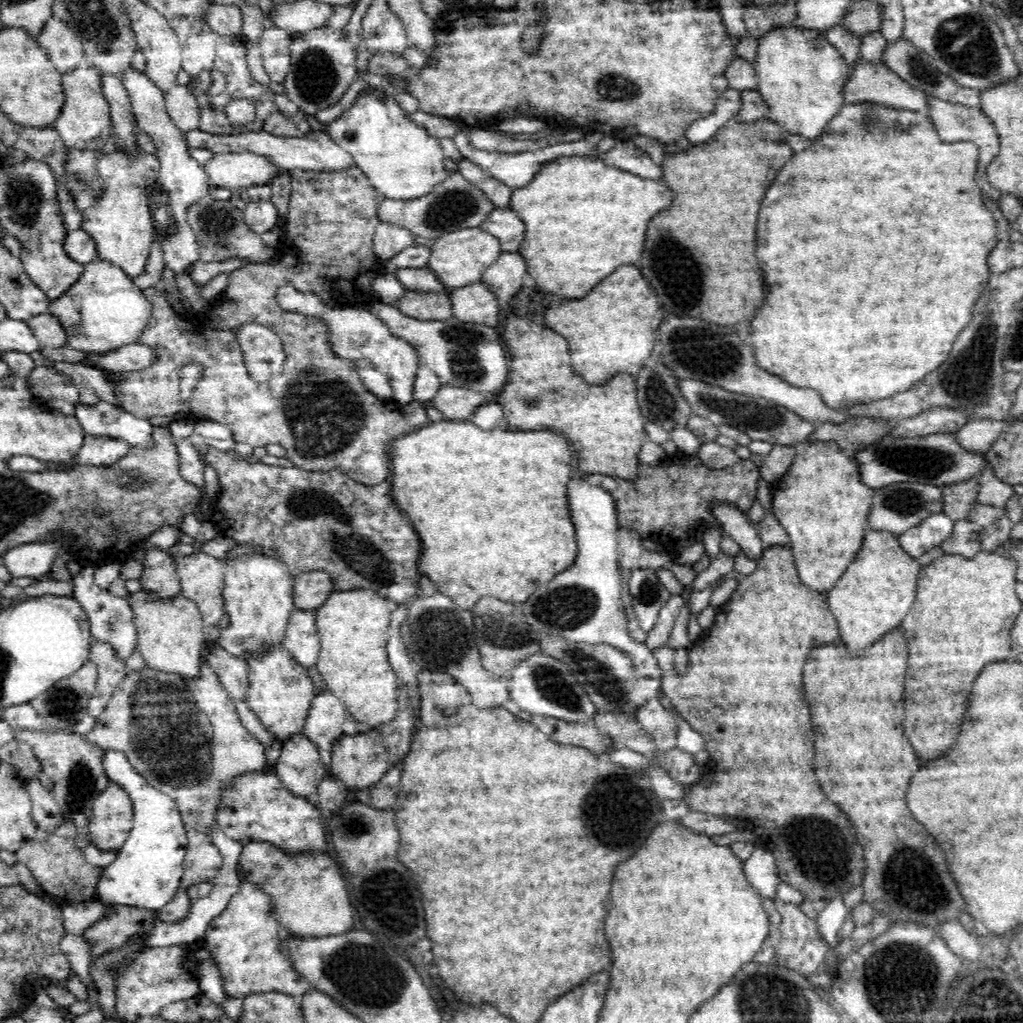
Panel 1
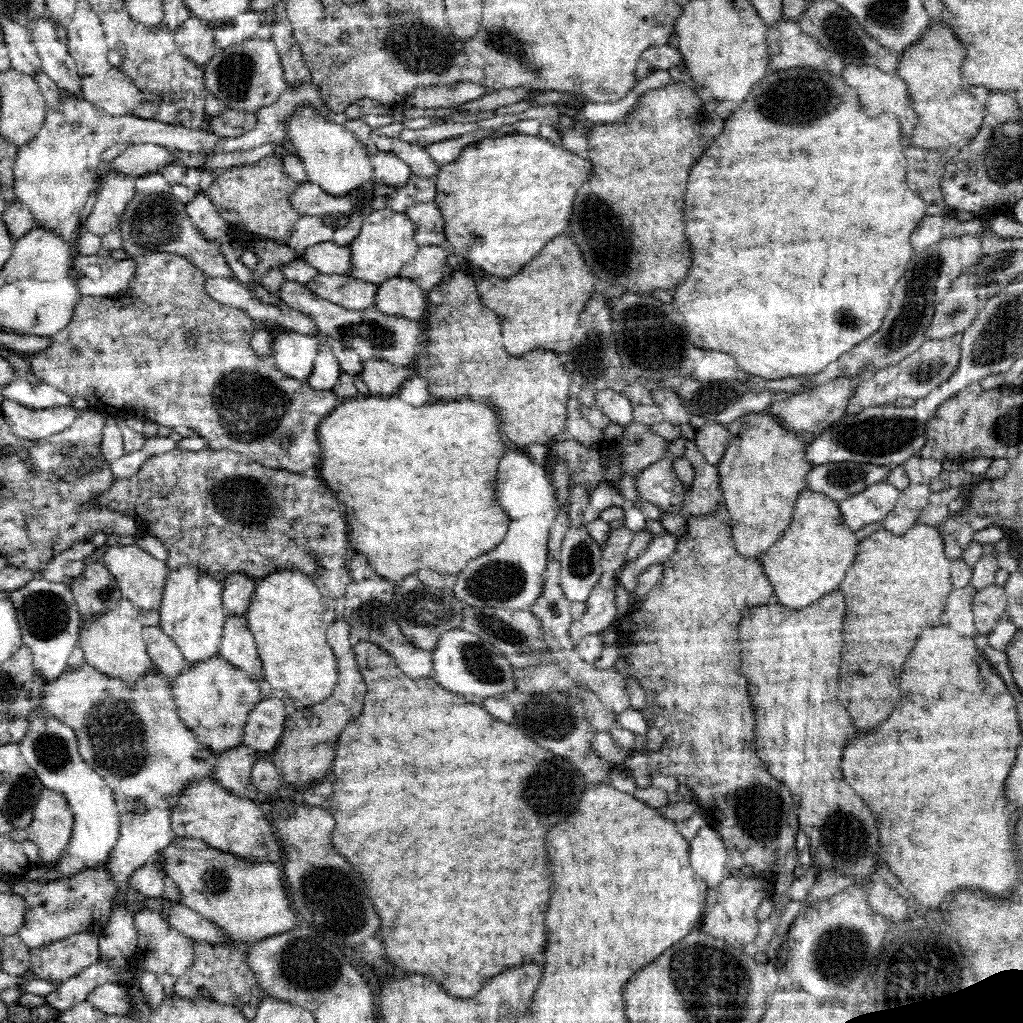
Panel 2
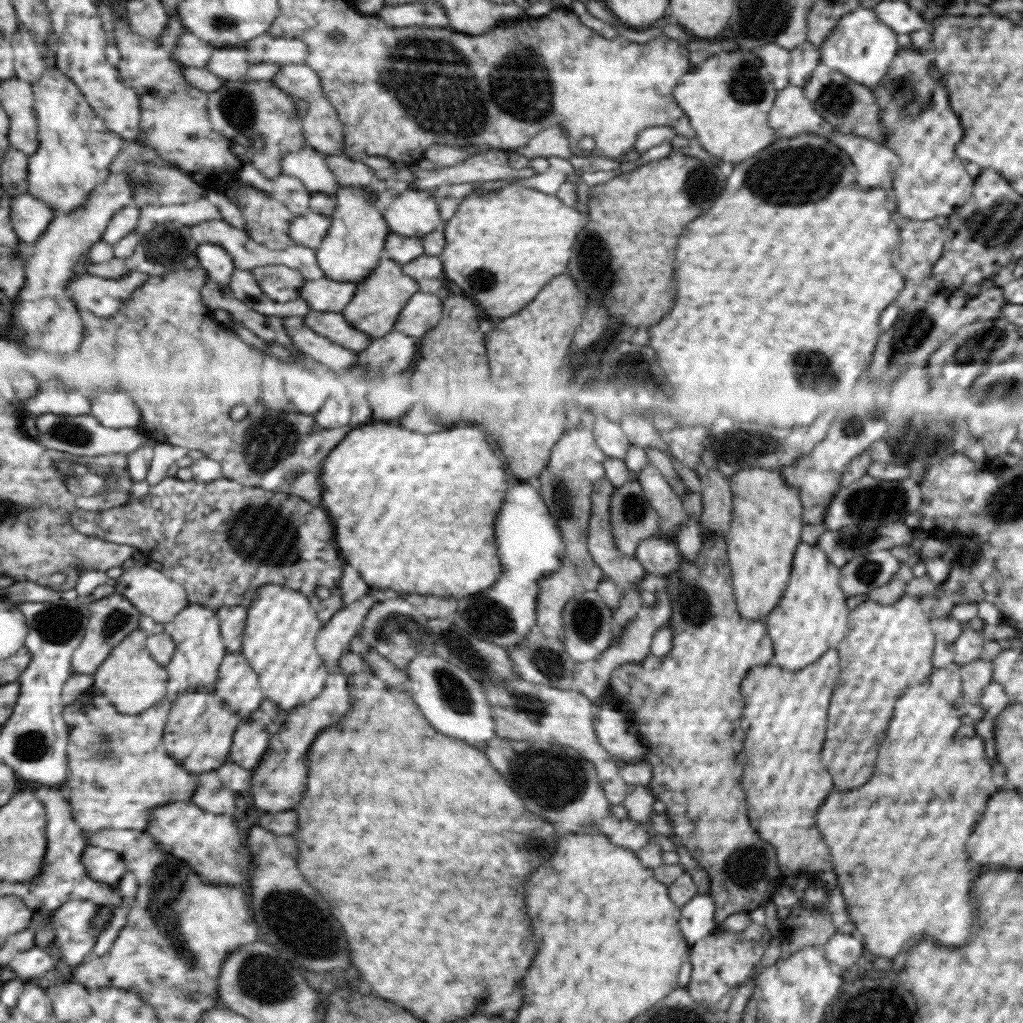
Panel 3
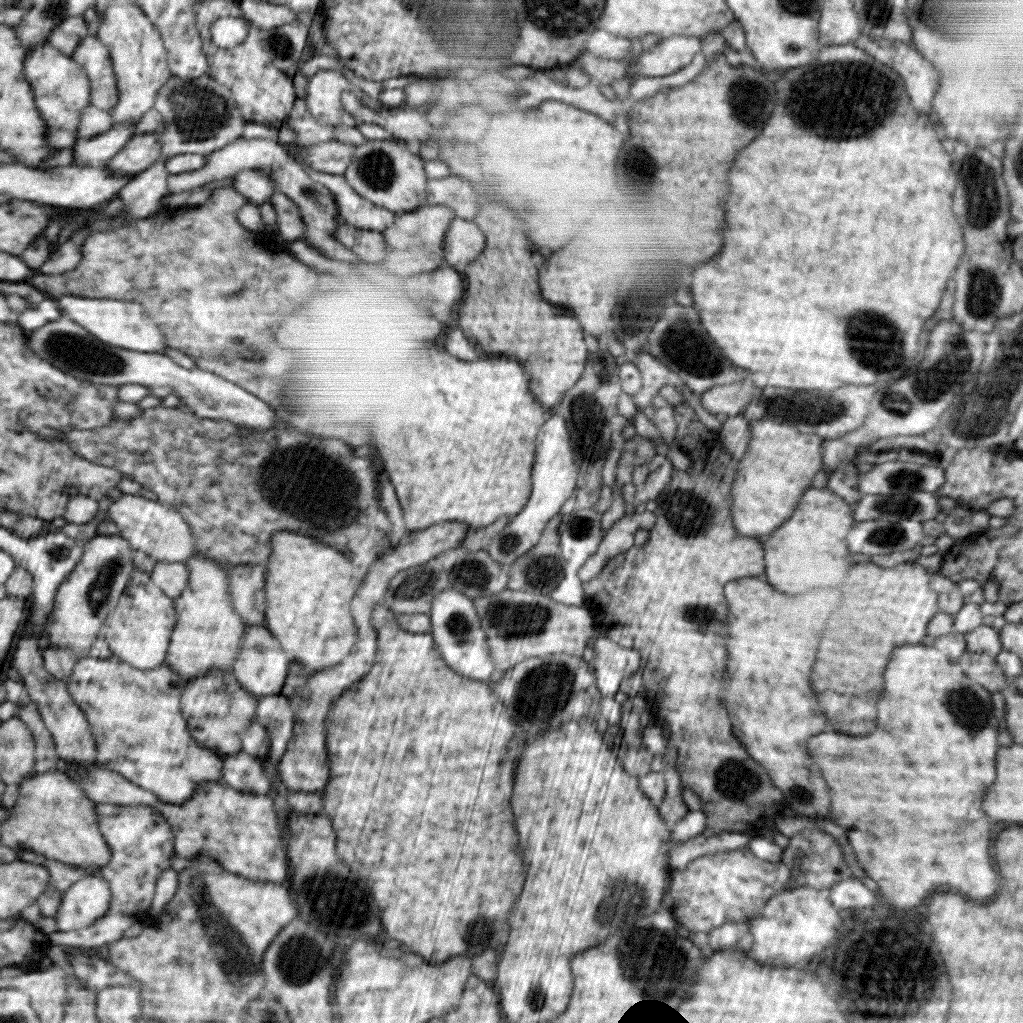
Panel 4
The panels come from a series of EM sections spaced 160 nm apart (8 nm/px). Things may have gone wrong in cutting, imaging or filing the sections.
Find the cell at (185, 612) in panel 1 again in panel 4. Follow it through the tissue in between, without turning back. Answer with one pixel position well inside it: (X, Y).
(138, 630)

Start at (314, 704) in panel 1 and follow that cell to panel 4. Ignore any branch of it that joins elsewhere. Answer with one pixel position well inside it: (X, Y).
(275, 714)

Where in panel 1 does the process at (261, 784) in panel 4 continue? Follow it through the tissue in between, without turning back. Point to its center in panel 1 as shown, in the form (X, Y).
(300, 768)

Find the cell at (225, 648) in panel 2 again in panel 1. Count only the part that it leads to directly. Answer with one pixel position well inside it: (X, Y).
(303, 642)

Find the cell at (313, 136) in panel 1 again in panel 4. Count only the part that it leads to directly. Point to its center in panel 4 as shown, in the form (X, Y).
(141, 64)

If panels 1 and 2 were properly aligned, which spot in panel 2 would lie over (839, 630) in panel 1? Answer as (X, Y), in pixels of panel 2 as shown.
(775, 610)

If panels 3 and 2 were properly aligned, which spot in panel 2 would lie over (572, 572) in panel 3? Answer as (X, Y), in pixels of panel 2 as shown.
(566, 510)

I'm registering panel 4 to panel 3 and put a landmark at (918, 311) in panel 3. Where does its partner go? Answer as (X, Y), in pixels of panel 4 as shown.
(985, 282)

